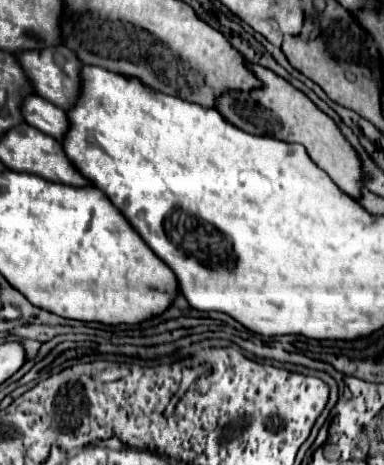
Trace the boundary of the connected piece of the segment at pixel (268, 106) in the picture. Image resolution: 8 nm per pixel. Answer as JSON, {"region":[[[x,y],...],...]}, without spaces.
{"region":[[[253,65],[253,71],[257,71],[263,87],[257,91],[235,91],[221,95],[217,103],[219,113],[225,115],[235,127],[251,135],[265,135],[287,143],[301,143],[309,151],[309,157],[317,163],[317,167],[321,167],[347,195],[359,199],[359,191],[363,189],[363,181],[367,177],[363,173],[357,151],[345,139],[337,123],[283,77],[259,65]]]}

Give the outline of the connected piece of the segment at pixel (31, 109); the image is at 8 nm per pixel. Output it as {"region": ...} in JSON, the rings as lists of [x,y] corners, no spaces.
{"region":[[[39,95],[25,99],[23,115],[29,125],[55,137],[57,141],[63,141],[63,135],[67,135],[67,113]]]}

